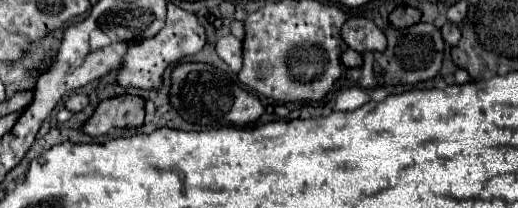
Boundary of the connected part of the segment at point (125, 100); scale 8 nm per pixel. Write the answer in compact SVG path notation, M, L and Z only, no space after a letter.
M118 95L102 101L94 115L80 127L82 133L98 137L112 127L140 127L144 123L144 99L136 95Z

